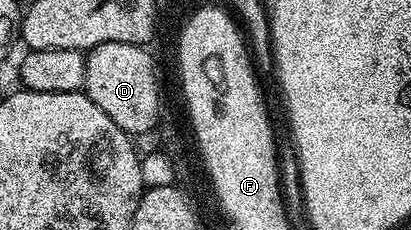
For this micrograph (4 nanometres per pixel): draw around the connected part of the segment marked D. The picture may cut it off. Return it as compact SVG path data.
M110 41L85 54L86 77L82 88L85 95L118 125L118 129L138 137L153 130L162 114L160 83L156 80L156 63L147 46L138 43Z

